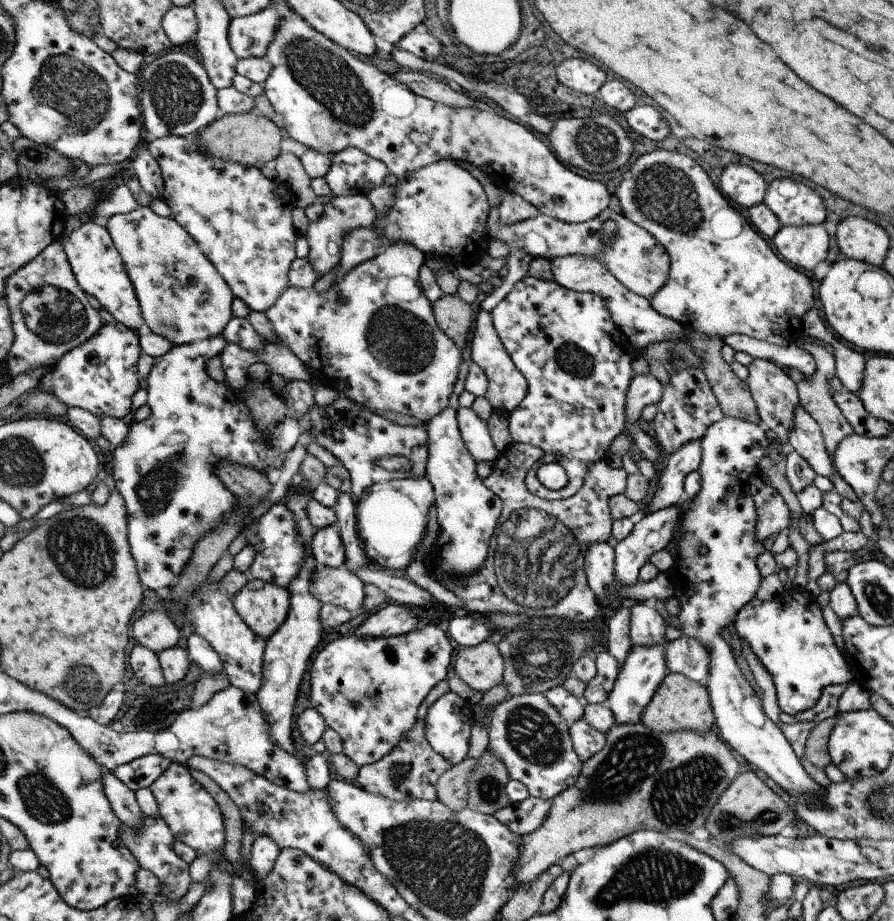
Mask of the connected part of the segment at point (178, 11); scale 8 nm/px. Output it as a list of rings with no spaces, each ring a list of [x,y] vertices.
[[[172,5],[164,15],[163,29],[173,45],[180,46],[193,41],[197,31],[197,18],[192,6],[177,7]]]

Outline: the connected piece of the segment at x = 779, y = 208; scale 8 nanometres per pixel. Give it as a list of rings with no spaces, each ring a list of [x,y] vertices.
[[[789,175],[784,176],[784,178],[778,178],[772,184],[767,185],[763,203],[776,215],[782,226],[822,225],[824,220],[826,220],[826,207],[820,194],[814,192],[812,188],[802,182],[790,179]]]

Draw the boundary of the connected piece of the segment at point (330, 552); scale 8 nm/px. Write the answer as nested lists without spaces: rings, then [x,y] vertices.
[[[336,525],[315,531],[310,550],[318,566],[340,568],[344,565],[344,560],[347,560],[342,533]]]

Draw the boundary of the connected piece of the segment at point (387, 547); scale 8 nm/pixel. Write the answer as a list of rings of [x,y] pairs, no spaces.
[[[426,476],[392,479],[367,488],[356,508],[359,537],[370,562],[394,573],[404,573],[426,534],[430,507],[435,504],[434,489]]]

